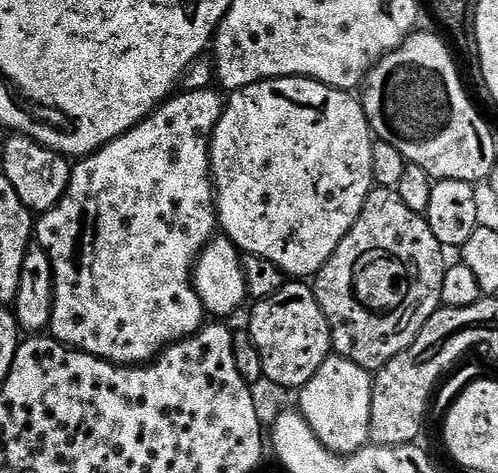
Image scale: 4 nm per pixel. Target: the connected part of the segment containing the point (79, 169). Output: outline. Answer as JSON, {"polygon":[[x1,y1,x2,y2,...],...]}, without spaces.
{"polygon":[[195,89,192,93,181,94,180,97,172,96,162,102,150,117,134,125,128,133,123,133,108,145,102,145,95,153,88,153,86,157,74,162,65,195,37,221,37,243,49,255,55,276,55,298,49,326,50,336,55,340,63,345,70,345,80,353,88,353,102,361,111,361,114,365,141,365,150,362,168,345,190,337,192,333,203,328,205,310,195,293,193,266,204,245,217,233,217,197,213,192,209,142,224,108,224,98,219,98,211,89]]}

